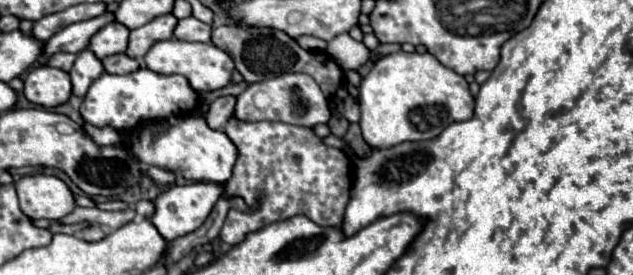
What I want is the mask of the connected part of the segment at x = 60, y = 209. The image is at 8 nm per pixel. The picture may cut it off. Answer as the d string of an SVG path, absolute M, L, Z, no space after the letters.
M30 175L16 181L20 209L30 219L58 221L72 213L76 203L68 185L54 175Z

